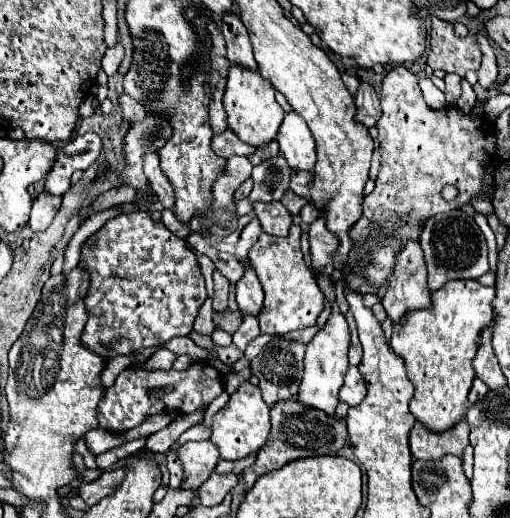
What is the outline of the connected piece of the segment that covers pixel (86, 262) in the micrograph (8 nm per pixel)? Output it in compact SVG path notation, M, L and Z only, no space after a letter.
M137 211L109 219L97 233L81 245L79 269L89 273L89 289L85 295L87 323L81 333L81 345L105 357L133 357L145 347L165 345L169 339L189 335L199 307L205 303L205 279L193 249L183 239L173 235L161 221L153 221L149 213Z

